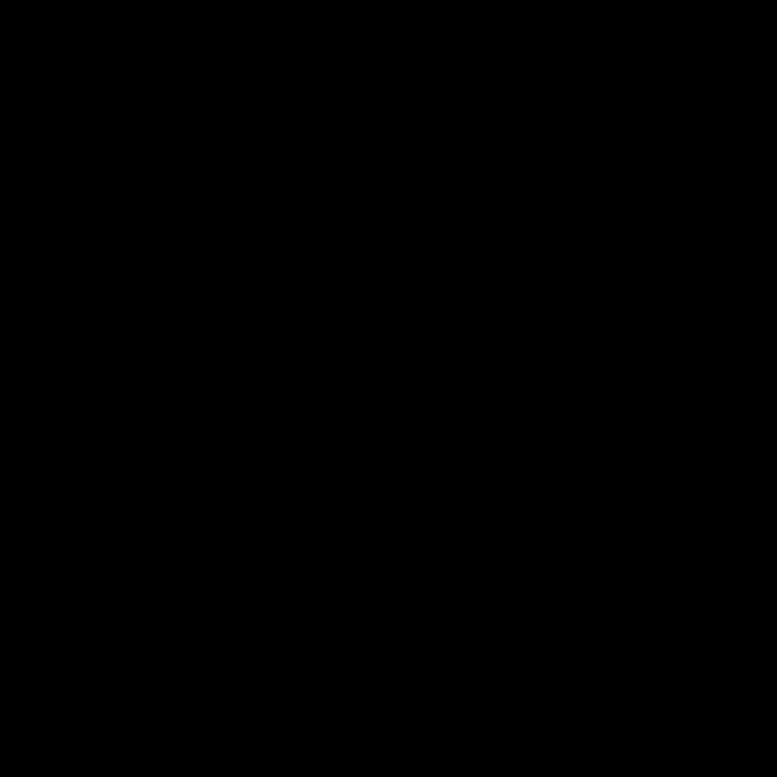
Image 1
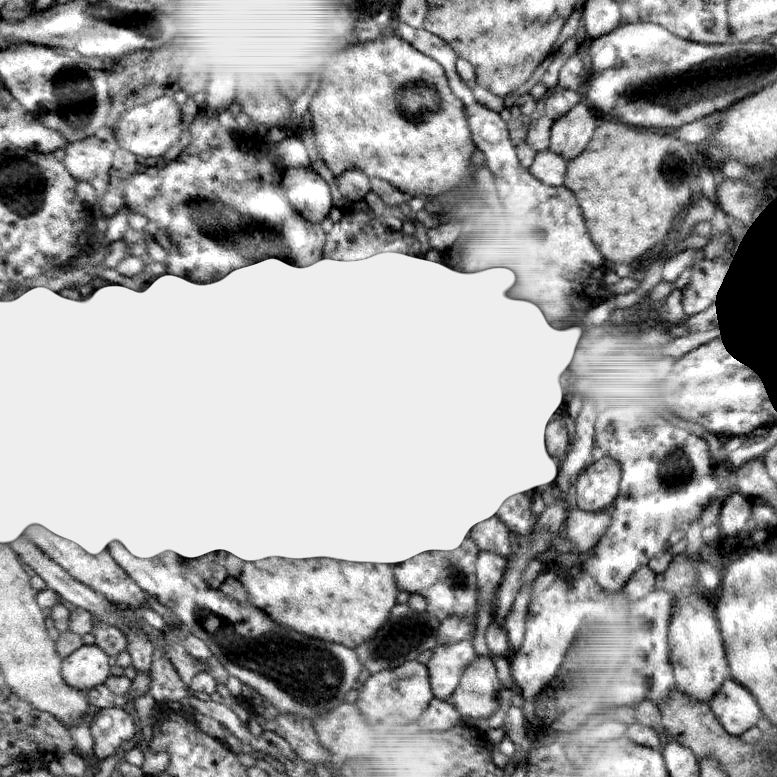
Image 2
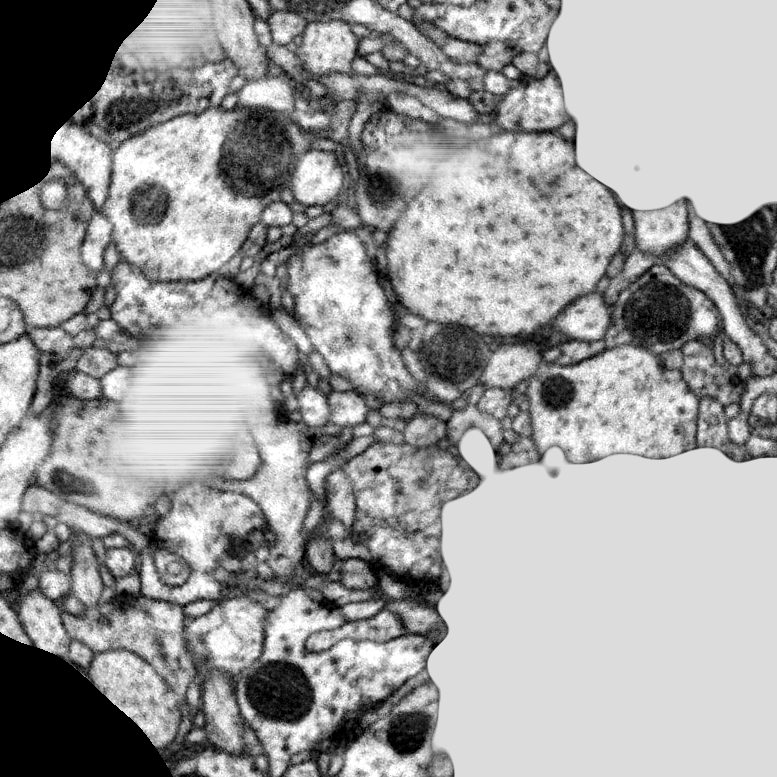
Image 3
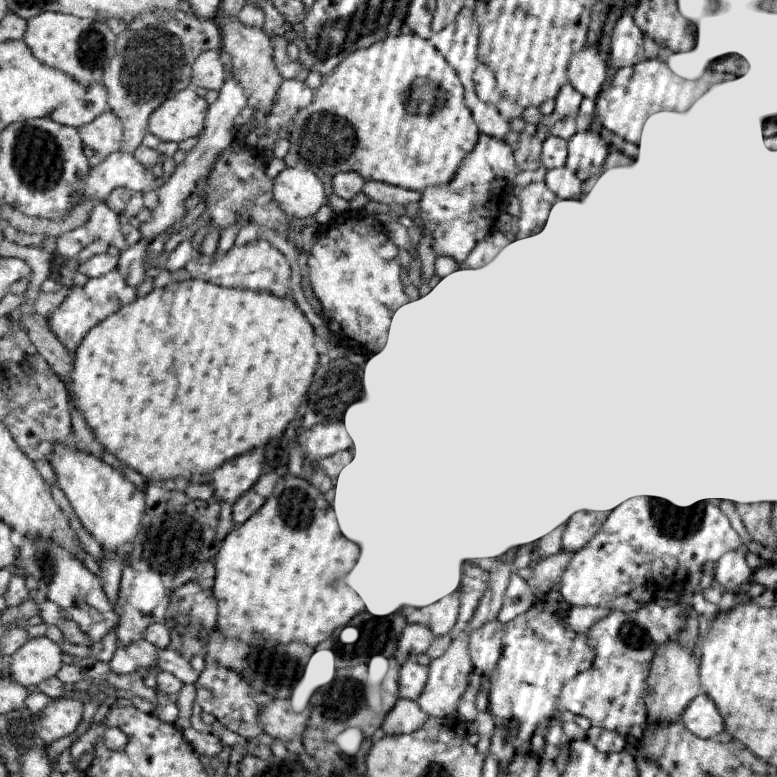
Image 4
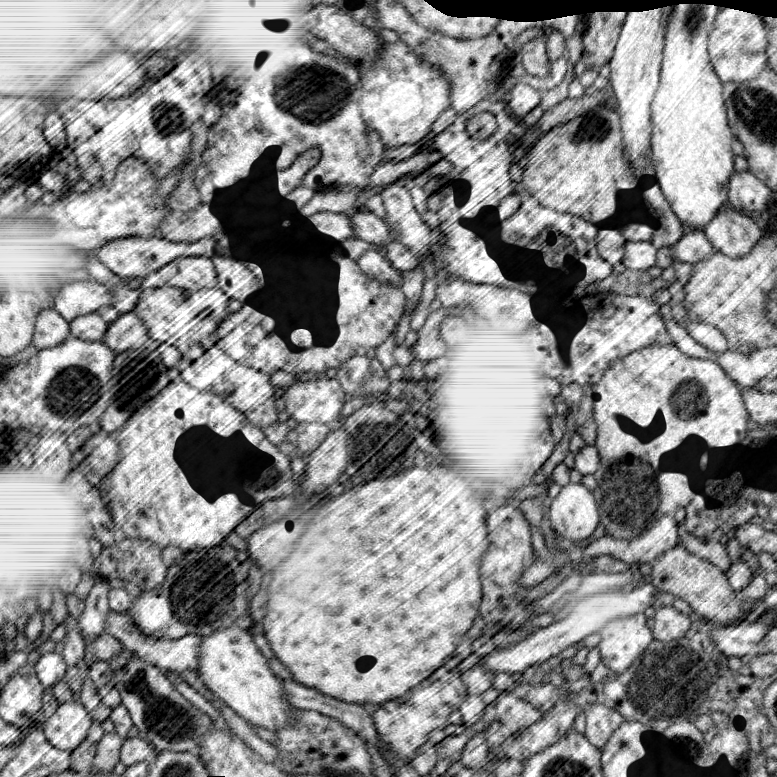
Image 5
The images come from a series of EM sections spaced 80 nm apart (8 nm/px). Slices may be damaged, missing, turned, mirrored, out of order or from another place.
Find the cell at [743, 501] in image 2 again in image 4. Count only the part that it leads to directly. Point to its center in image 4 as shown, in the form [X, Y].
[731, 570]

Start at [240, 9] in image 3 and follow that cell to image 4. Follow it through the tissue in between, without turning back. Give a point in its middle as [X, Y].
[251, 53]

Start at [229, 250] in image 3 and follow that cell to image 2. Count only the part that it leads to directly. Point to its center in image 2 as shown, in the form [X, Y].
[390, 110]

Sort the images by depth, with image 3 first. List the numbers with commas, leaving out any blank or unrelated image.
3, 5, 4, 2

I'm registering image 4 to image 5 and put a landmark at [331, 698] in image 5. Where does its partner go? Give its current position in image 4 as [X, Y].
[76, 390]

